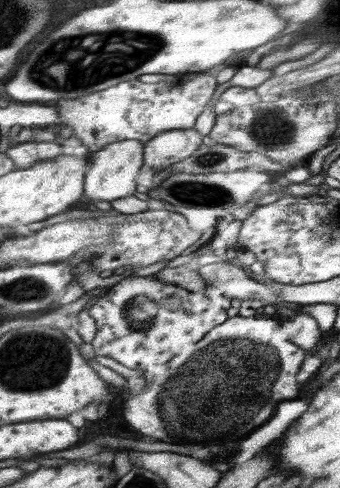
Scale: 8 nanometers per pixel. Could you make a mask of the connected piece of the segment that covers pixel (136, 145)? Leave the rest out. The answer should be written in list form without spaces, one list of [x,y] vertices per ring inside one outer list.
[[[138,140],[108,144],[91,156],[91,168],[85,174],[83,194],[90,200],[116,200],[136,193],[136,176],[143,165],[143,146]]]

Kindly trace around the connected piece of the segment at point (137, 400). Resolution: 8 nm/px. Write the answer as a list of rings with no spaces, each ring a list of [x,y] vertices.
[[[228,317],[222,324],[211,328],[198,344],[182,347],[182,352],[168,364],[145,371],[148,372],[144,374],[148,386],[124,406],[126,424],[142,436],[158,440],[158,444],[198,444],[198,448],[202,448],[202,444],[210,446],[210,440],[214,440],[212,446],[218,446],[228,444],[232,434],[234,440],[240,440],[262,426],[262,422],[274,412],[276,404],[298,394],[296,375],[304,359],[304,349],[290,342],[289,336],[282,330],[279,317]]]

